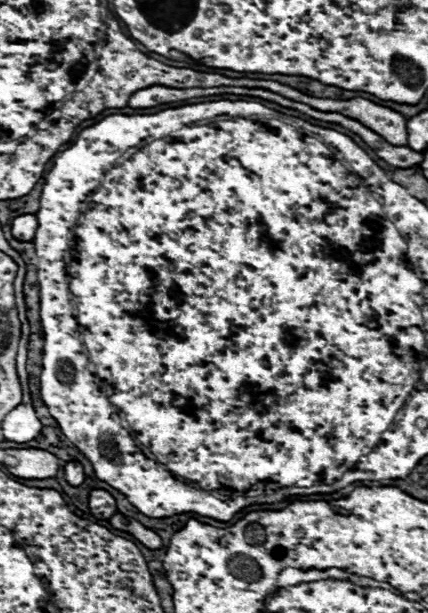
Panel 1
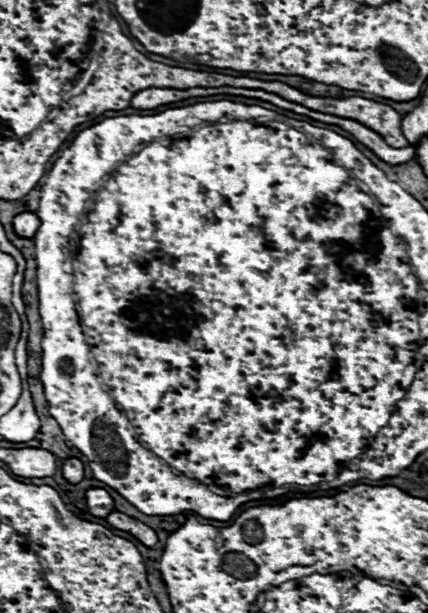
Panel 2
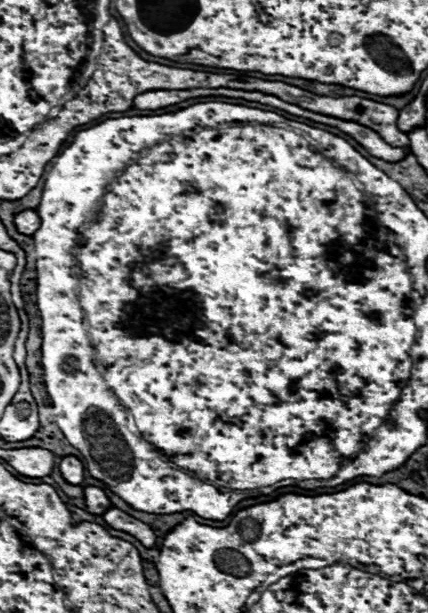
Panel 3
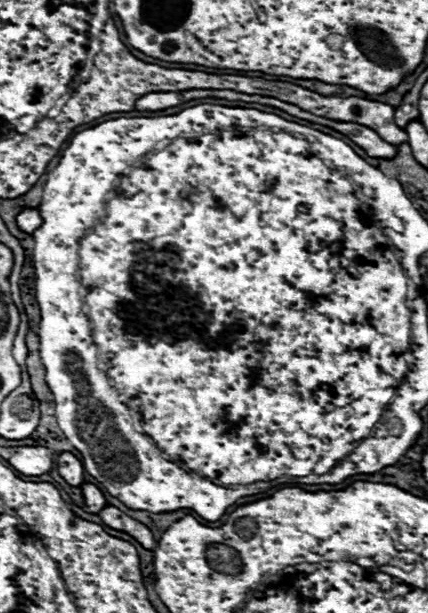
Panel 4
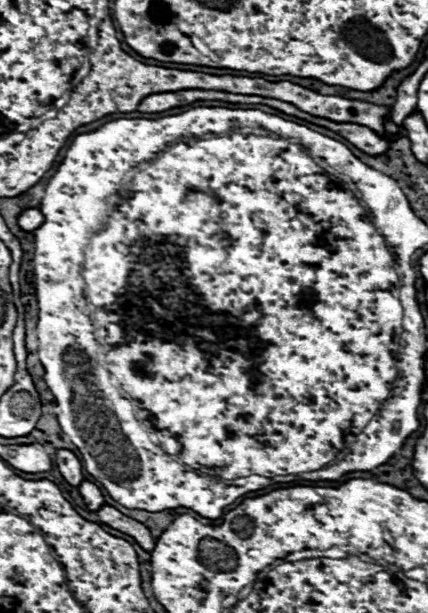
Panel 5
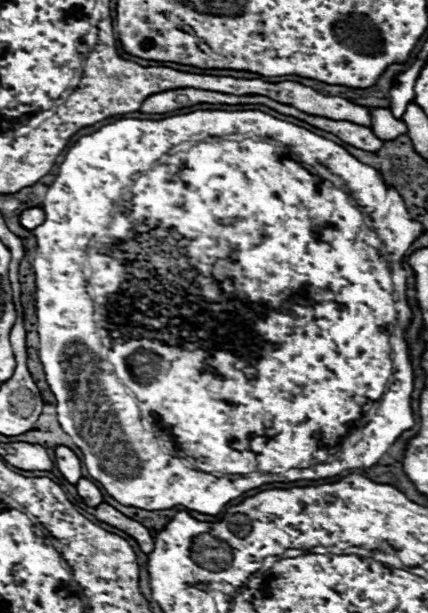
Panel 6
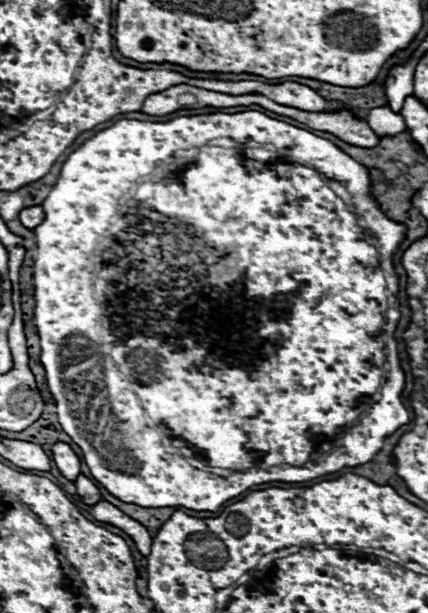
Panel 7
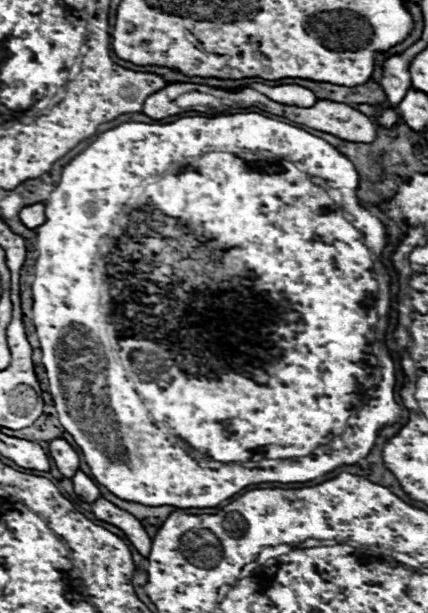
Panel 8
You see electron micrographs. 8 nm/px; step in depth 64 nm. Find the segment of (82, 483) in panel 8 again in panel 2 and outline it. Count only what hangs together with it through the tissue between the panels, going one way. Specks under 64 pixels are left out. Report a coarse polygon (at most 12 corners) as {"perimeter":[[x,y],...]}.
{"perimeter":[[104,488],[86,492],[88,512],[106,518],[116,510],[112,496]]}

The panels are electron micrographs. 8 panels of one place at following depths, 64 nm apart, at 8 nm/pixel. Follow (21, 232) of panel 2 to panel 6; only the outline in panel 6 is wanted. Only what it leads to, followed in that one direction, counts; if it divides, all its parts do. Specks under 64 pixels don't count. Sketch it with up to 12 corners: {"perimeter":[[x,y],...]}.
{"perimeter":[[28,208],[20,214],[20,226],[34,230],[44,222],[42,208]]}

